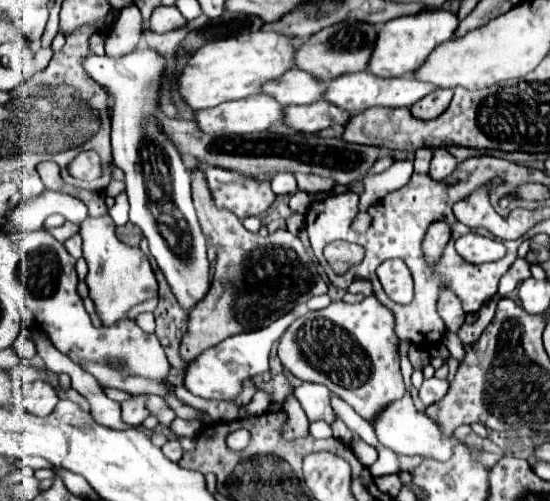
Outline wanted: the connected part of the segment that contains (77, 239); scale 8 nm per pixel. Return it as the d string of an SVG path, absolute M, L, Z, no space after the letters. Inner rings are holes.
M76 233L76 235L72 235L66 243L64 243L64 247L68 249L68 253L72 255L72 257L80 257L82 255L82 237Z

